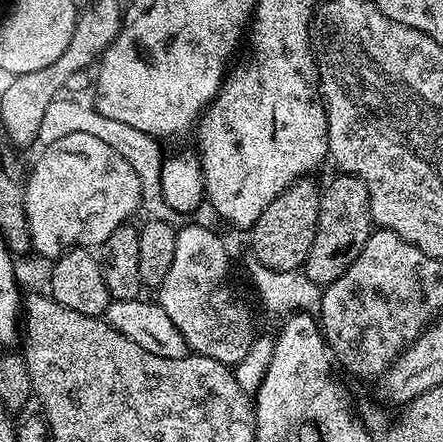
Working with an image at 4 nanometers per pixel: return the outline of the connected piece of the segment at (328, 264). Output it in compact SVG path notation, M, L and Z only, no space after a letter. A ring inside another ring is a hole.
M339 173L337 177L327 186L323 185L318 195L320 216L304 267L308 280L312 280L320 288L325 288L332 280L344 274L348 264L352 264L352 260L360 256L372 233L368 188L364 188L361 180L351 174Z

